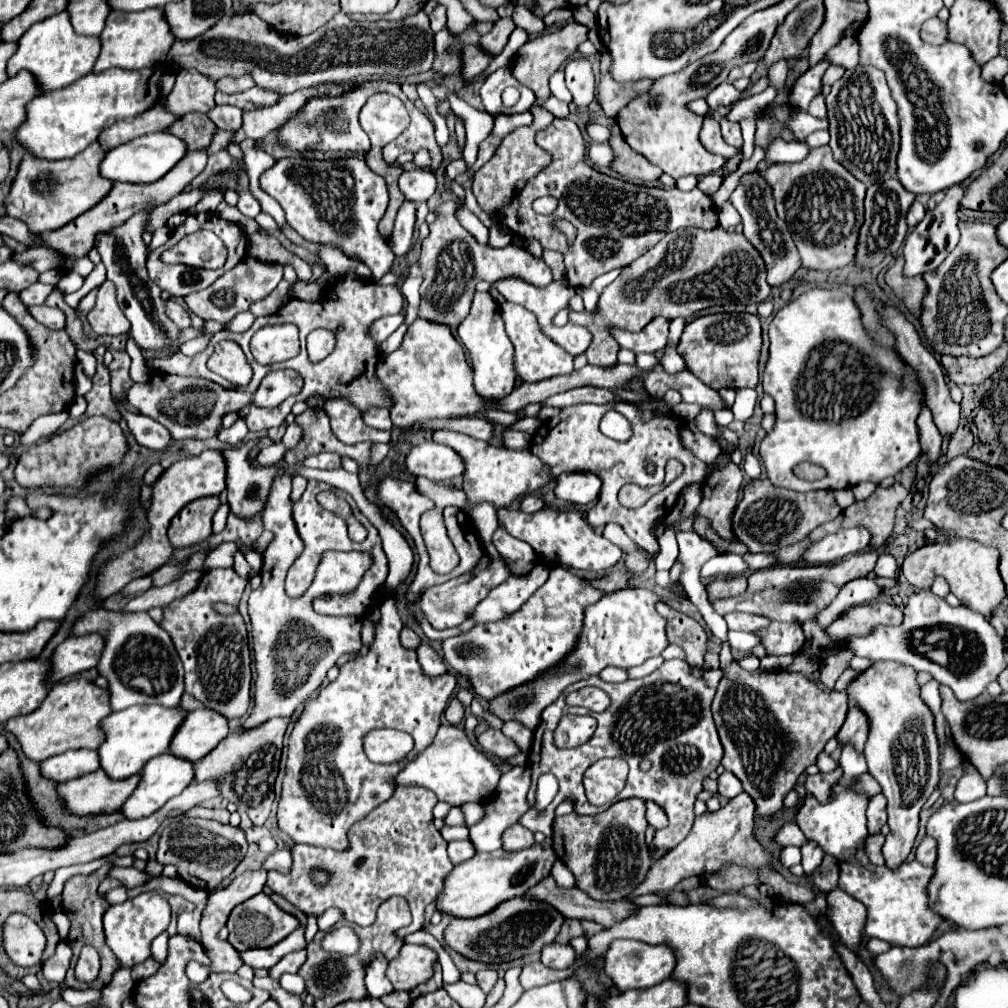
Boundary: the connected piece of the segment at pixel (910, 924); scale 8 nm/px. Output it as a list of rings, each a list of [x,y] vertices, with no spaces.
[[[846,743],[842,747],[842,755],[838,763],[842,765],[844,775],[834,785],[834,801],[822,805],[816,801],[814,795],[806,793],[804,805],[796,813],[796,823],[806,837],[816,841],[824,849],[824,853],[830,853],[838,859],[840,863],[838,887],[866,905],[868,909],[866,935],[868,937],[878,937],[894,945],[908,945],[908,947],[924,945],[930,941],[936,927],[944,921],[928,905],[926,889],[934,875],[934,867],[924,867],[918,861],[912,861],[892,871],[888,867],[876,867],[870,863],[864,851],[864,841],[869,836],[866,829],[868,799],[848,787],[850,783],[856,781],[856,777],[860,777],[866,771],[866,759],[862,753],[854,749],[854,745]]]

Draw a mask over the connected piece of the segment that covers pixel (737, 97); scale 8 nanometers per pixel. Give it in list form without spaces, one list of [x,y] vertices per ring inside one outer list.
[[[722,83],[706,97],[706,101],[708,101],[710,109],[716,109],[716,107],[732,107],[734,103],[738,103],[746,97],[748,97],[748,91],[738,91],[732,83]]]

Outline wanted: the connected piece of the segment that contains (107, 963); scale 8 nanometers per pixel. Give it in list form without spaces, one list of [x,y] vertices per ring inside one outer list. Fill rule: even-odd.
[[[104,865],[100,867],[98,871],[90,873],[90,875],[76,875],[76,877],[70,877],[66,883],[64,883],[64,891],[62,891],[62,911],[68,915],[72,927],[70,927],[70,935],[68,935],[68,945],[70,945],[74,955],[70,968],[67,971],[64,982],[66,982],[70,988],[80,990],[86,989],[86,987],[92,987],[92,989],[104,989],[110,981],[112,981],[112,975],[116,973],[116,969],[120,967],[116,955],[108,949],[106,945],[106,937],[104,937],[104,929],[102,929],[102,915],[104,915],[104,909],[108,909],[108,903],[100,895],[98,895],[98,883],[108,875],[110,871],[110,865]],[[84,945],[94,945],[100,953],[100,961],[102,961],[102,969],[100,969],[100,975],[94,983],[80,983],[74,975],[74,967],[76,965],[76,959],[78,959],[78,953]]]

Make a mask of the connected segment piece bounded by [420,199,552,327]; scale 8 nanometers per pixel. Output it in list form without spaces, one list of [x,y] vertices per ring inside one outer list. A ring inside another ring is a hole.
[[[450,199],[434,209],[436,221],[430,225],[430,235],[422,243],[420,263],[424,271],[424,283],[420,287],[422,305],[420,317],[428,317],[428,321],[440,321],[446,325],[458,325],[470,311],[474,285],[478,281],[498,281],[498,277],[520,277],[536,287],[546,287],[552,283],[552,271],[548,265],[534,257],[528,249],[522,247],[504,247],[492,249],[488,245],[480,245],[458,221],[456,217],[458,201]]]

